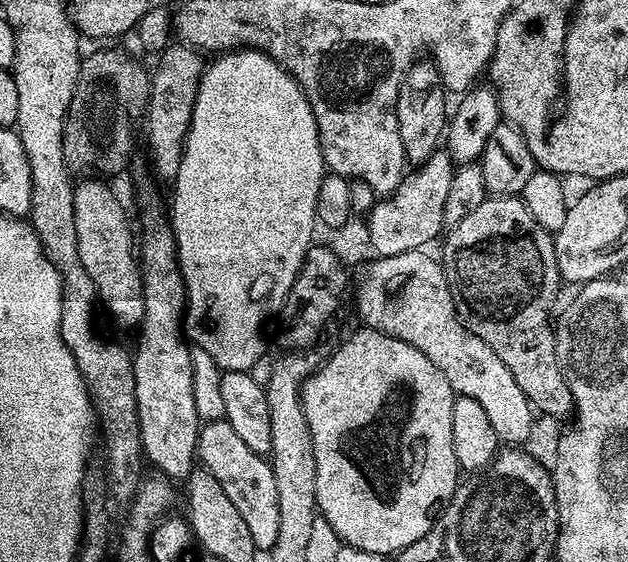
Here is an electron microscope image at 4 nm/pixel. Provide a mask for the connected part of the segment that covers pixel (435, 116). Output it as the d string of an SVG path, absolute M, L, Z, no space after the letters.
M420 58L411 65L397 90L394 109L397 126L401 130L401 146L406 163L411 166L424 164L440 147L449 119L449 93L443 87L439 67L430 58Z

